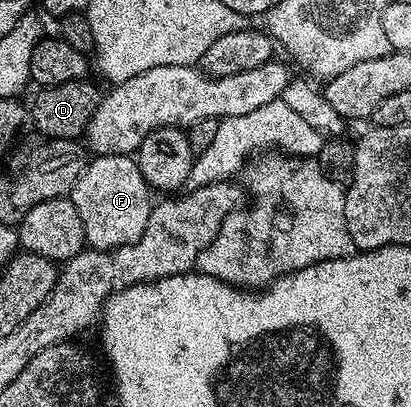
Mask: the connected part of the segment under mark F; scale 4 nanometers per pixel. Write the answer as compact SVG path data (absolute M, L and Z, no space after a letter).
M128 154L91 157L68 197L76 204L80 220L84 220L87 247L96 250L115 250L137 242L152 209L152 191L146 185L137 161Z

